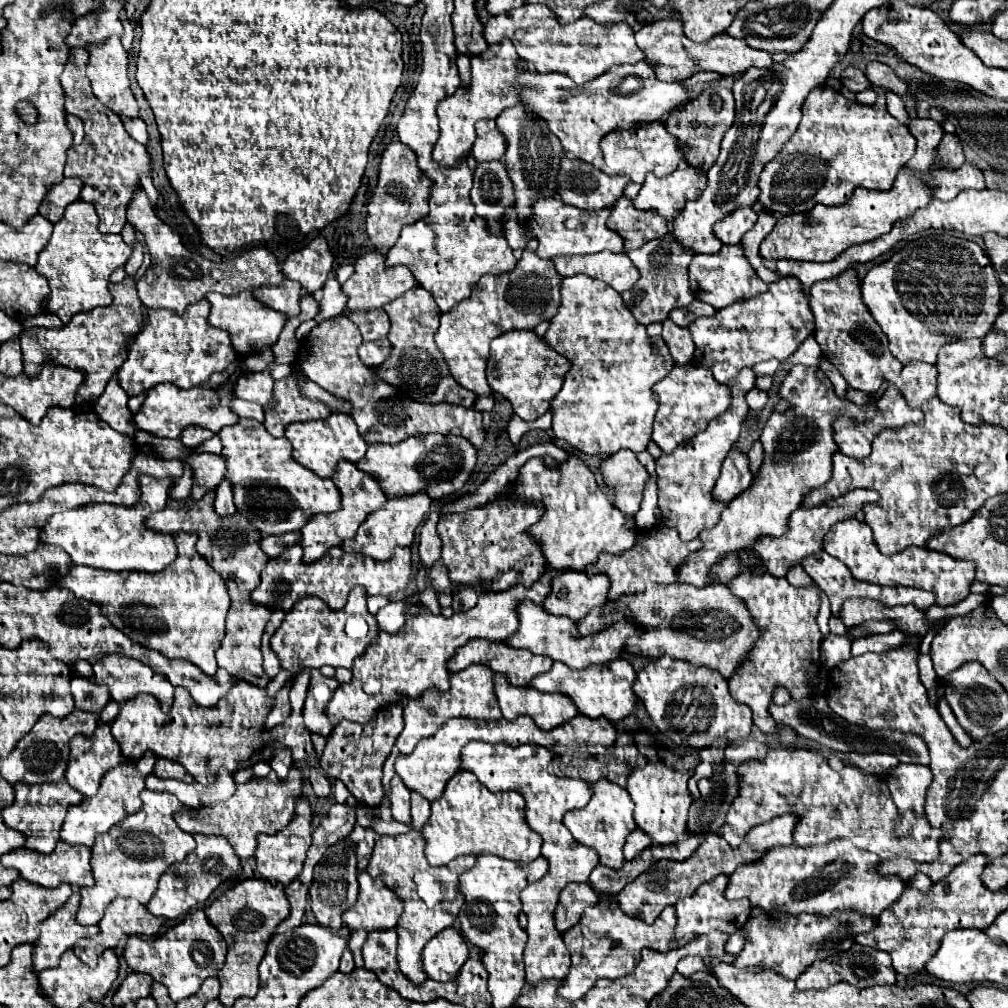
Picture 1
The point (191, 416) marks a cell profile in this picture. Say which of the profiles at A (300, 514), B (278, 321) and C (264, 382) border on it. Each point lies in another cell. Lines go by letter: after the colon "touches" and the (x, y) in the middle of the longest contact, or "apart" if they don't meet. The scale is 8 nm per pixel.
A: touches (228, 425)
B: touches (249, 350)
C: touches (234, 387)

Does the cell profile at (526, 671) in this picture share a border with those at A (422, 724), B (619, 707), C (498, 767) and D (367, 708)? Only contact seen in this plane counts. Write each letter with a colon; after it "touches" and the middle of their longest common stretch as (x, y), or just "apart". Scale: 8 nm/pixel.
A: touches (474, 664)
B: touches (541, 673)
C: apart
D: touches (465, 644)

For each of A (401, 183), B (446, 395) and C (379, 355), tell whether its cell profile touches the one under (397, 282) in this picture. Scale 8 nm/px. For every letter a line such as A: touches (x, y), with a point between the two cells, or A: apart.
A: touches (380, 252)
B: touches (399, 295)
C: apart

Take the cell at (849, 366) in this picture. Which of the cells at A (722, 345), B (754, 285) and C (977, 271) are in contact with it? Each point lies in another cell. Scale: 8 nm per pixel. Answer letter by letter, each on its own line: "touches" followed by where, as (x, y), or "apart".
A: touches (812, 315)
B: apart
C: touches (879, 326)

